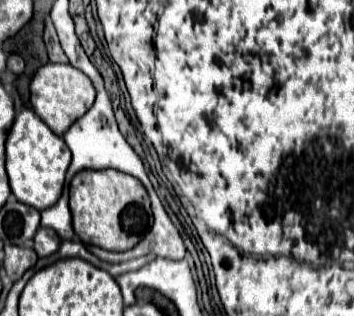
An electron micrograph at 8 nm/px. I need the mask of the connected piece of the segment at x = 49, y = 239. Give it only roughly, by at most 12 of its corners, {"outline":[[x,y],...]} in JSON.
{"outline":[[39,228],[33,248],[39,256],[57,252],[59,236],[51,228]]}

